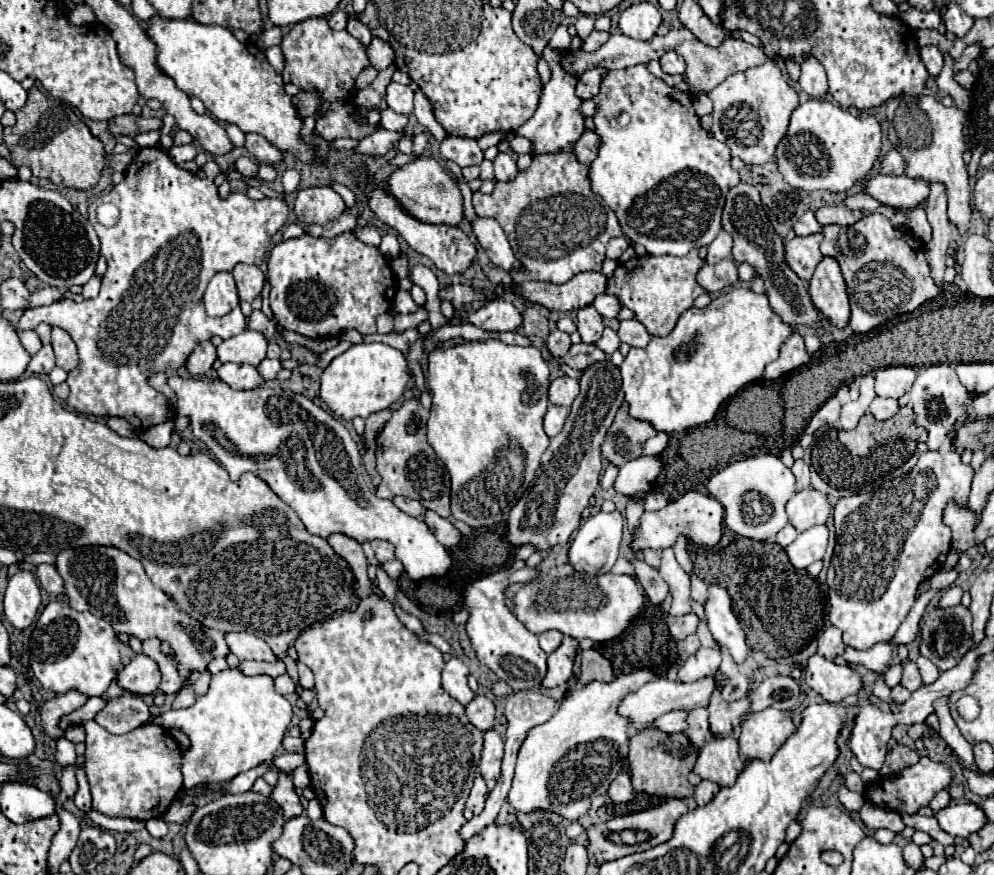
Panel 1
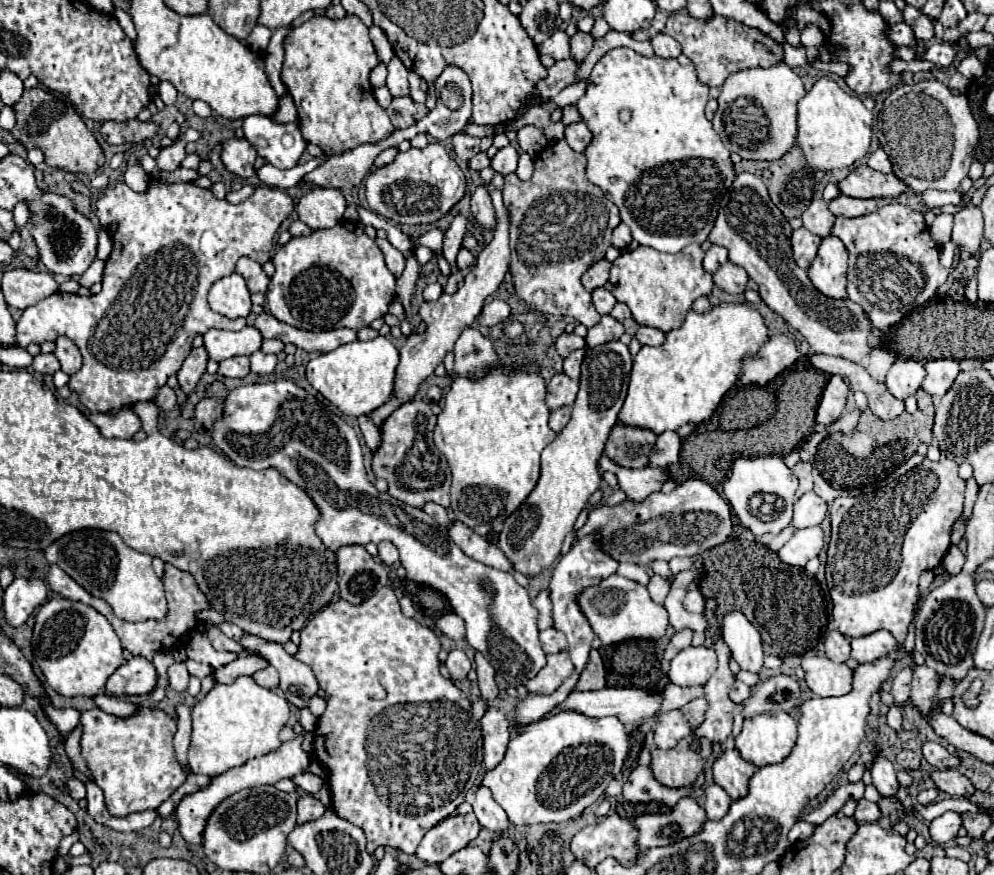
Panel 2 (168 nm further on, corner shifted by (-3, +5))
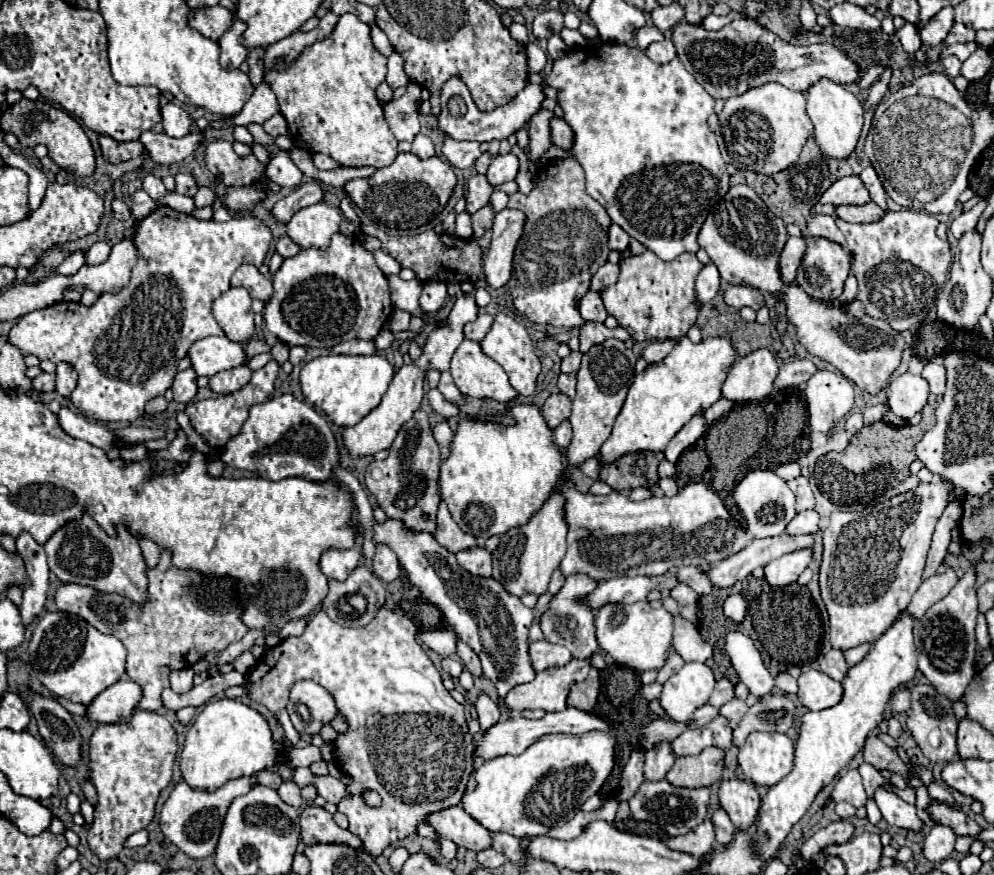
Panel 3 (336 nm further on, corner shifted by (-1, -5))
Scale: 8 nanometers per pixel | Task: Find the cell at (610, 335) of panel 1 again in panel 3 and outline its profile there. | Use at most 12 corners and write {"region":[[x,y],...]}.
{"region":[[598,322],[580,326],[580,352],[604,342],[604,338],[628,340],[618,326],[608,330]]}

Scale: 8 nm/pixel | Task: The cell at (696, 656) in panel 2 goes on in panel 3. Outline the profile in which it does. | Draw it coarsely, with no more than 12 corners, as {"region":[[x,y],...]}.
{"region":[[688,662],[664,684],[660,706],[674,722],[708,702],[714,672]]}

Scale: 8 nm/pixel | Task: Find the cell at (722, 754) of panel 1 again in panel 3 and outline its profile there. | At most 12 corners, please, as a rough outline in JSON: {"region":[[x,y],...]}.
{"region":[[726,780],[720,804],[738,830],[758,816],[760,794],[742,780]]}

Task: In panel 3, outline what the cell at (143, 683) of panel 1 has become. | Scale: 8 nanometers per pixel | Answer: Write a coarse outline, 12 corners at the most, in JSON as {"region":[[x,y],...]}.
{"region":[[118,680],[86,706],[86,718],[114,724],[138,706],[140,686]]}

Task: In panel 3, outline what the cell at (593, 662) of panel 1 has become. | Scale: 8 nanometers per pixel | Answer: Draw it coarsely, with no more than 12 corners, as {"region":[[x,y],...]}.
{"region":[[596,668],[570,686],[566,704],[584,712],[596,706],[600,676]]}

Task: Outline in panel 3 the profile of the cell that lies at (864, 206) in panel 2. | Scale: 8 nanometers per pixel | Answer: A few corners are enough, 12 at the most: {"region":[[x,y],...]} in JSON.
{"region":[[876,202],[838,206],[846,222],[876,222],[886,212]]}

